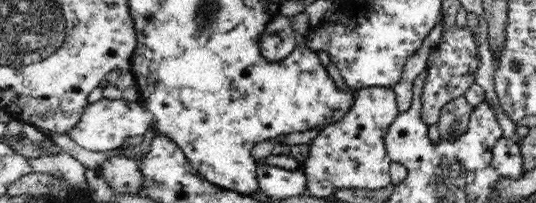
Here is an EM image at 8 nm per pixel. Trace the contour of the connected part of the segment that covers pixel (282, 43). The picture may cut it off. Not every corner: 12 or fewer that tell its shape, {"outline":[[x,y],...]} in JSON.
{"outline":[[274,16],[260,37],[260,52],[279,62],[300,49],[289,17]]}

